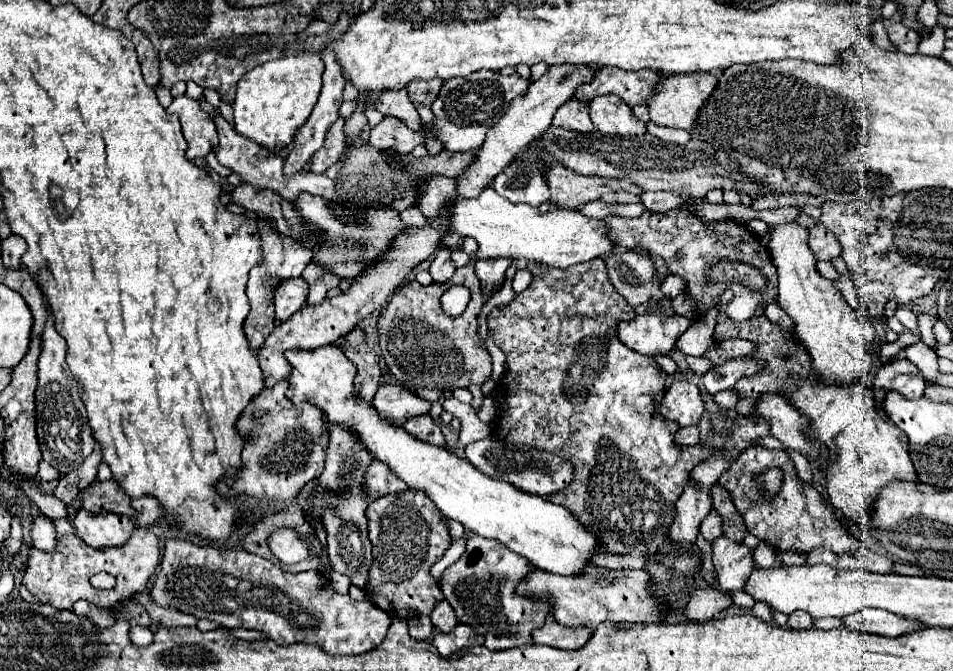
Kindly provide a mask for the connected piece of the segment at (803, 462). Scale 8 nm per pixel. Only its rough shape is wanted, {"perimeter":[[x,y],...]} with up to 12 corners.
{"perimeter":[[790,451],[798,477],[812,483],[812,467],[804,455]]}

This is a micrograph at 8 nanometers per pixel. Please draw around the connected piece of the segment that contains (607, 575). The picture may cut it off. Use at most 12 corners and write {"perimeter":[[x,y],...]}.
{"perimeter":[[534,567],[518,595],[566,627],[656,623],[646,569]]}

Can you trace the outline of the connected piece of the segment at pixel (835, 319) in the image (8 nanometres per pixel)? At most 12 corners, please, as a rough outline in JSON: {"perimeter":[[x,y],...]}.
{"perimeter":[[770,227],[778,305],[828,383],[872,371],[858,313],[816,269],[808,229]]}

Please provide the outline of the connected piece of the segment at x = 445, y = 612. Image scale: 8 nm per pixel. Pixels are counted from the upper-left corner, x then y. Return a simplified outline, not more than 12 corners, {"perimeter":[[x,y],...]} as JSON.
{"perimeter":[[446,599],[430,613],[434,627],[442,633],[458,623]]}

